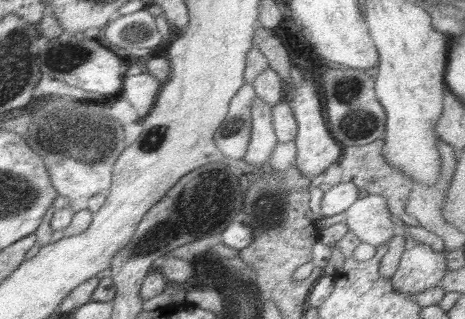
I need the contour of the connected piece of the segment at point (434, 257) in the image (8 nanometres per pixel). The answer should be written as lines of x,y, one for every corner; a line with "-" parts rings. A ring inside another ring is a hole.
405,236
405,250
395,274
391,276
391,286
397,292
421,294
435,288
445,272
447,264
443,252
433,252
429,246
413,242
409,236

